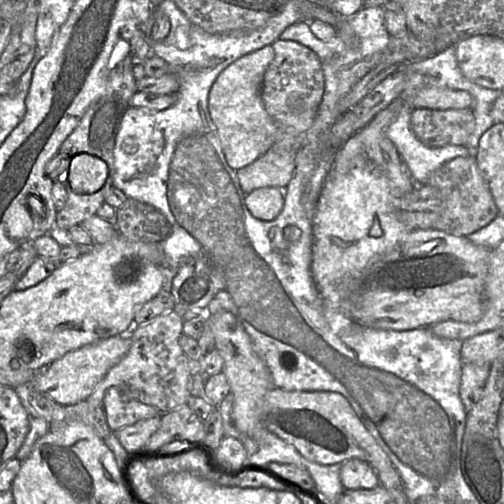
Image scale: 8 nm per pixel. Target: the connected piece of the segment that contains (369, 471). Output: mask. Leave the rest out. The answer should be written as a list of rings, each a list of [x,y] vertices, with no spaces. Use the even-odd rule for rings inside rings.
[[[352,458],[340,464],[340,479],[343,487],[349,490],[370,490],[380,485],[373,467],[358,458]]]

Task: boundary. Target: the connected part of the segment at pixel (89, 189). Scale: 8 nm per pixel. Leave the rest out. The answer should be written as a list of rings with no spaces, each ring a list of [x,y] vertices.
[[[81,153],[70,163],[68,180],[76,193],[93,194],[104,185],[108,174],[108,166],[101,158]]]

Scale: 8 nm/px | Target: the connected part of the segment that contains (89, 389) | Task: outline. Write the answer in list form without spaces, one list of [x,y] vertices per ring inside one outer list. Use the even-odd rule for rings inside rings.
[[[129,334],[112,336],[82,346],[40,370],[29,384],[33,390],[50,397],[57,404],[62,406],[78,404],[92,394],[97,384],[124,357],[130,346]]]

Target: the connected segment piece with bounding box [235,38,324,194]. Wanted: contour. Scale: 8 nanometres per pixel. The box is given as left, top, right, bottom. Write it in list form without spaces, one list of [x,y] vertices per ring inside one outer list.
[[[279,38],[272,43],[272,48],[274,58],[263,77],[261,98],[277,126],[277,135],[269,150],[251,164],[235,170],[244,194],[263,187],[285,189],[294,173],[299,139],[312,127],[324,91],[321,63],[311,49],[296,41]]]

